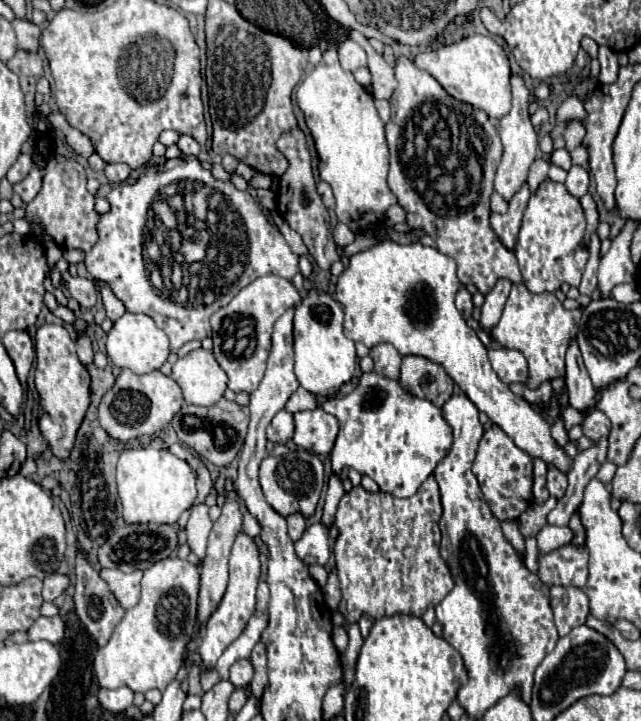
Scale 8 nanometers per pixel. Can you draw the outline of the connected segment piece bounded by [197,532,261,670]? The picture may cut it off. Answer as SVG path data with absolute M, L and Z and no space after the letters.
M243 532L237 536L233 550L231 550L231 558L229 558L229 584L225 590L225 596L221 598L217 610L209 616L207 624L205 624L205 636L201 636L199 646L197 646L197 654L201 658L201 670L211 670L215 668L219 656L223 654L223 650L237 640L237 636L243 632L247 620L251 618L251 614L255 612L255 590L257 590L257 582L259 582L259 574L261 574L261 562L259 562L259 552L255 542L245 536Z

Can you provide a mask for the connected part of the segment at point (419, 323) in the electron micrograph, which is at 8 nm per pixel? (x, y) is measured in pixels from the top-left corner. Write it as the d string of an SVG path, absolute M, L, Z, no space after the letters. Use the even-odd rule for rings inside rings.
M381 242L371 246L365 252L351 256L347 270L339 276L337 282L337 300L343 304L345 310L345 336L351 338L353 342L363 342L367 348L389 342L397 348L401 356L413 354L413 356L423 356L435 364L441 364L445 372L453 378L453 382L463 390L463 394L469 396L469 400L481 412L485 412L495 424L499 424L509 438L513 438L515 446L519 446L531 458L541 458L547 466L555 466L557 470L567 474L571 470L573 460L553 440L547 418L539 410L533 410L533 406L527 400L515 396L509 390L509 386L495 376L487 358L487 348L477 338L475 330L471 330L465 324L463 316L455 308L455 292L461 286L455 270L457 270L455 260L441 254L437 248L423 246L421 242L407 244L407 246L395 242Z

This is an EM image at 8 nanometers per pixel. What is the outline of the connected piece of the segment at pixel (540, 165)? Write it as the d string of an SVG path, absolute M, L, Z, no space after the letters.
M535 160L535 162L531 164L529 180L527 180L531 192L535 192L535 190L539 188L539 184L541 184L543 180L547 180L547 170L549 170L549 164L547 164L545 160Z

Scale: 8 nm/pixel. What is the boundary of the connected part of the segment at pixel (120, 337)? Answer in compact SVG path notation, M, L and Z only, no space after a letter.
M125 312L107 334L107 356L119 368L129 368L135 374L149 374L153 370L159 370L167 360L169 338L161 328L157 328L151 316Z

